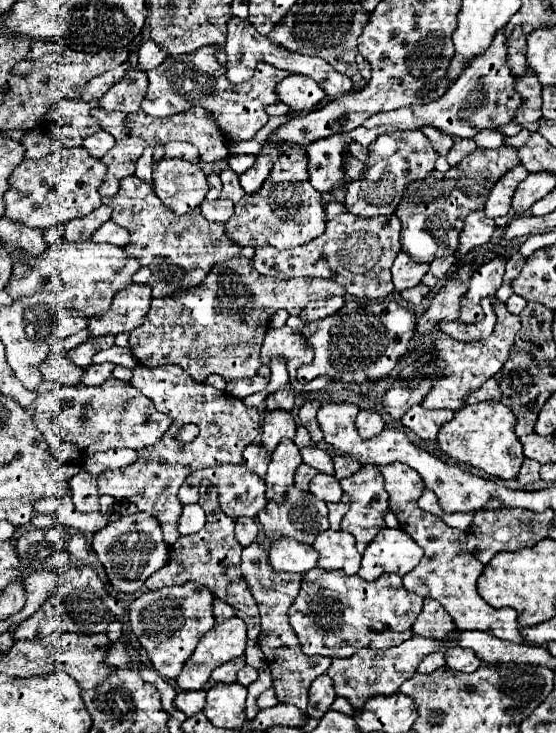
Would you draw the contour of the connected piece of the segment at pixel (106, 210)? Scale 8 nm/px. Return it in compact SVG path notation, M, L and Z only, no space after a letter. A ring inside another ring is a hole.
M101 205L99 209L95 209L91 215L83 217L83 219L73 219L65 225L65 241L87 241L91 237L93 231L97 231L105 221L111 219L111 207L109 205Z

